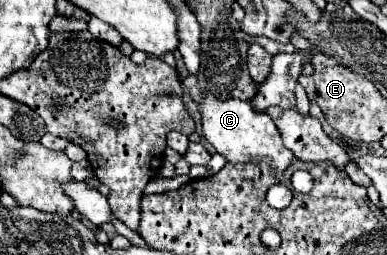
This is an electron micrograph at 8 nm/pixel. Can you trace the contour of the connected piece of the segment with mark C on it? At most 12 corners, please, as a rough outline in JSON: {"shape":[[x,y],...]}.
{"shape":[[200,91],[206,141],[230,163],[294,159],[268,113]]}

